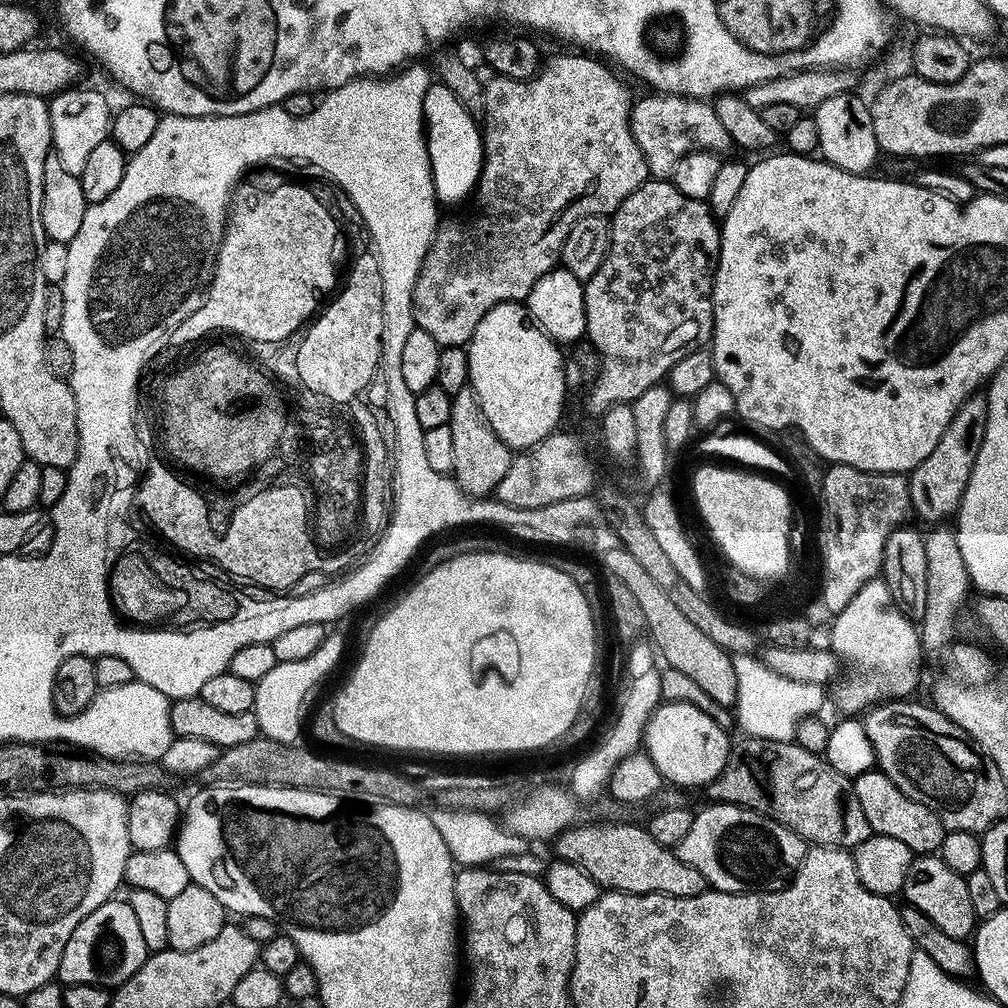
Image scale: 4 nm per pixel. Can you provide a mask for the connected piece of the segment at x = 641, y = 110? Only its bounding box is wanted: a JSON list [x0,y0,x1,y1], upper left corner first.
[630,94,733,177]

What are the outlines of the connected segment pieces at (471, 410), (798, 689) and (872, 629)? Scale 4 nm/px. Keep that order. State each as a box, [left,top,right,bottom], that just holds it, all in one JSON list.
[[448,387,514,498],[735,658,825,742],[829,578,924,715]]

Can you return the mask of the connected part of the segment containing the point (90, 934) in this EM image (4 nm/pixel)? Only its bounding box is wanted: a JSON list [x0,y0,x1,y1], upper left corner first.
[58,898,149,990]

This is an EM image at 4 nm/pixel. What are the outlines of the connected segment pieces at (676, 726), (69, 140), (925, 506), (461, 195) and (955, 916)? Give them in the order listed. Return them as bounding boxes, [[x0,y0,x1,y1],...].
[[642,700,730,789],[48,86,114,176],[908,394,988,526],[424,82,484,205],[902,854,978,941]]

